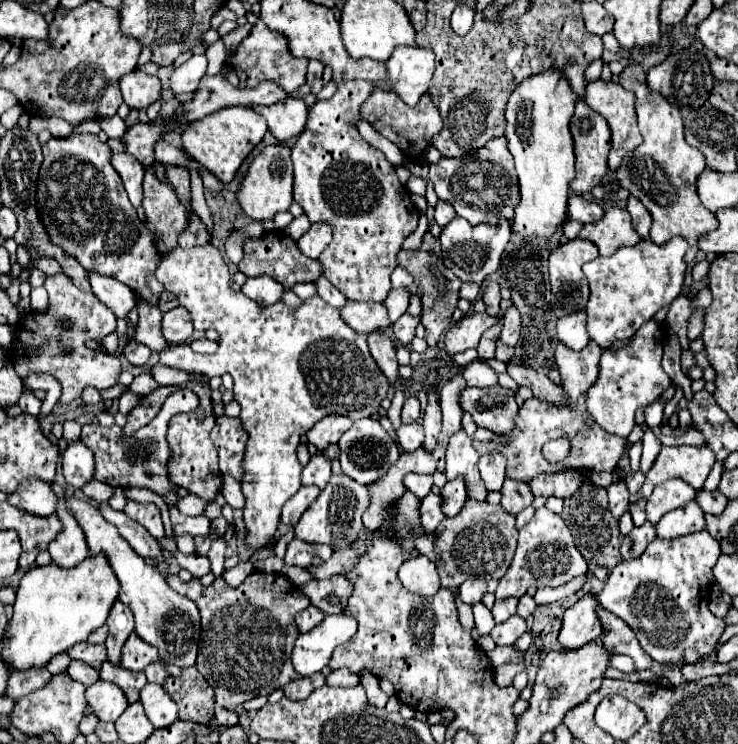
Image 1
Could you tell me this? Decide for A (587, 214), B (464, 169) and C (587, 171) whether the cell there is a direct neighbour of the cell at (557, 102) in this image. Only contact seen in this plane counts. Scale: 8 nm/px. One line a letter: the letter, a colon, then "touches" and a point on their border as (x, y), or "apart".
A: touches (566, 207)
B: touches (516, 175)
C: touches (573, 144)

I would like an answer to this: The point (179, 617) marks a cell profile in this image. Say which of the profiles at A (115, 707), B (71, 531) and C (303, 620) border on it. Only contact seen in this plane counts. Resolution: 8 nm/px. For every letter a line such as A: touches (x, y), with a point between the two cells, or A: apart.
A: apart
B: touches (79, 524)
C: apart

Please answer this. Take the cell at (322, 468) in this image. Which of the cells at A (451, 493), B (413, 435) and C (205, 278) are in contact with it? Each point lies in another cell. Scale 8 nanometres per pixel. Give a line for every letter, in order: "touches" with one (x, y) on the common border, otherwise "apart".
A: apart
B: apart
C: touches (300, 475)

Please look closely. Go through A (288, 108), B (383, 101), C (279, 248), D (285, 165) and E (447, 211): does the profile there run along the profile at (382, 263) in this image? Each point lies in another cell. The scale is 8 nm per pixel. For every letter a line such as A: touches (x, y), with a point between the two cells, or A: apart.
A: touches (304, 126)
B: touches (363, 102)
C: touches (320, 266)
D: touches (292, 173)
E: apart

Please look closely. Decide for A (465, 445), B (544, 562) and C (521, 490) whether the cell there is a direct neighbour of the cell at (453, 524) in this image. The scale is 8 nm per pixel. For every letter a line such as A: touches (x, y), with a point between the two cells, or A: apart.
A: touches (477, 499)
B: touches (510, 564)
C: touches (506, 510)

